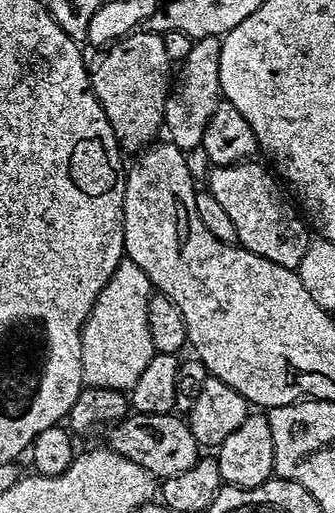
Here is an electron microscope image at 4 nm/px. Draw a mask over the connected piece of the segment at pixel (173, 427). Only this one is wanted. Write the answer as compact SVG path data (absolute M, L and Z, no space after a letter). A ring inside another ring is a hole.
M128 413L127 417L110 427L106 445L116 450L121 456L141 464L156 480L181 476L201 456L201 447L193 436L190 425L178 413L170 414L136 414Z

